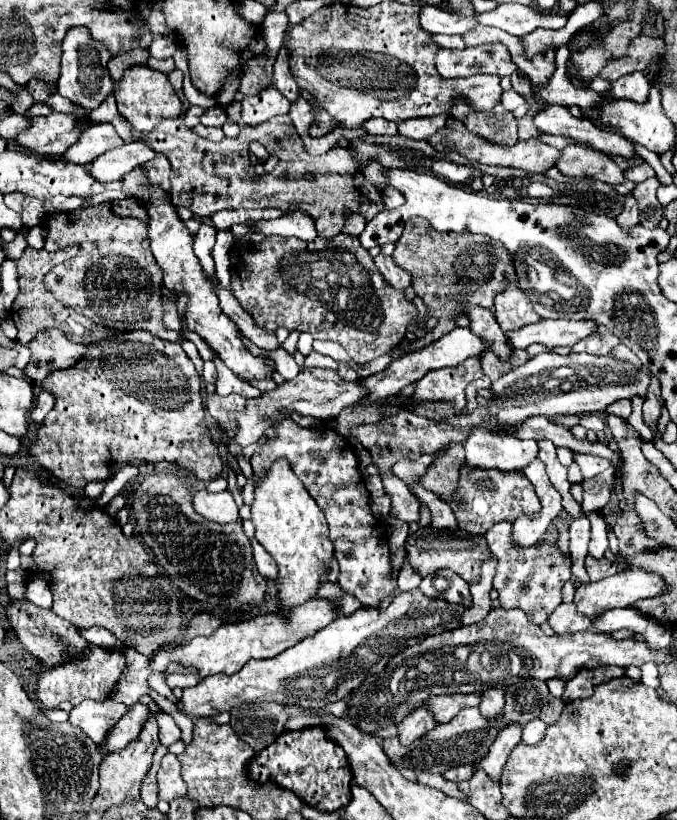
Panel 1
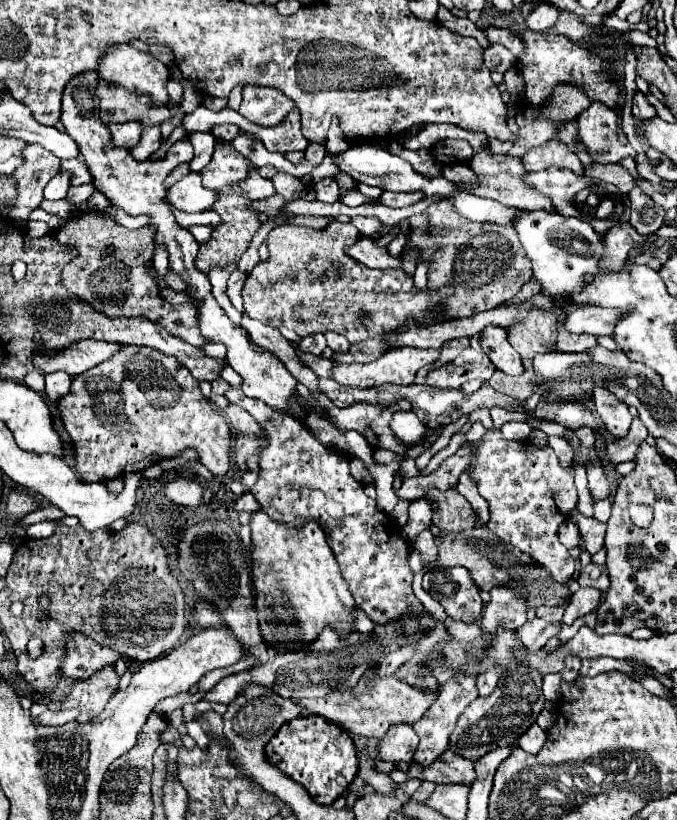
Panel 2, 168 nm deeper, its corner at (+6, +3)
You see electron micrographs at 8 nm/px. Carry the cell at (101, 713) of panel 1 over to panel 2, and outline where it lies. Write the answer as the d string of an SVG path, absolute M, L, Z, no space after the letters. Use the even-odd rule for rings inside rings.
M67 709L67 711L45 711L35 719L37 725L63 725L69 721L75 721L79 717L77 709Z

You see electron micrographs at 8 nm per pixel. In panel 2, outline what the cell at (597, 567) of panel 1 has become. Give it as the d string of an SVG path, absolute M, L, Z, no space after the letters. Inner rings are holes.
M589 563L579 571L579 585L583 587L595 587L601 589L603 593L609 589L609 573L605 565L597 565L597 563Z

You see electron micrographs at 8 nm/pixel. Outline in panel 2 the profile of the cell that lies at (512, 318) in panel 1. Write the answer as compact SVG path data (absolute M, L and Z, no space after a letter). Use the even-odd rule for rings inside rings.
M531 309L529 315L521 321L515 321L513 325L507 327L507 341L513 345L513 349L521 355L523 359L523 365L525 365L525 371L523 373L531 373L533 375L533 369L531 369L531 359L539 353L549 353L549 351L555 351L553 345L555 345L555 339L557 339L557 315L553 311L547 311L547 309Z

